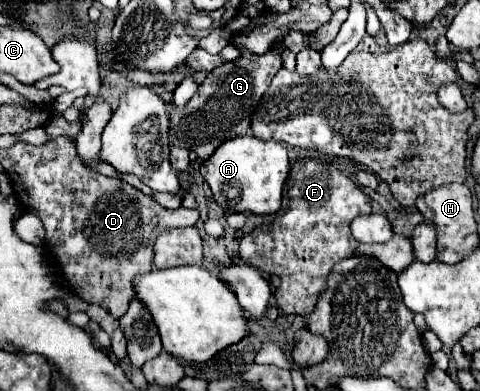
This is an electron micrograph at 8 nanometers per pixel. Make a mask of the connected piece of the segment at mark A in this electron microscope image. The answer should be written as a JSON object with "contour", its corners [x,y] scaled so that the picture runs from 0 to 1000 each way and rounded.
{"contour":[[[527,345],[494,350],[460,371],[423,422],[419,442],[444,488],[444,509],[469,540],[506,540],[506,545],[577,545],[585,529],[590,473],[602,453],[606,417],[594,371],[556,366]]]}

